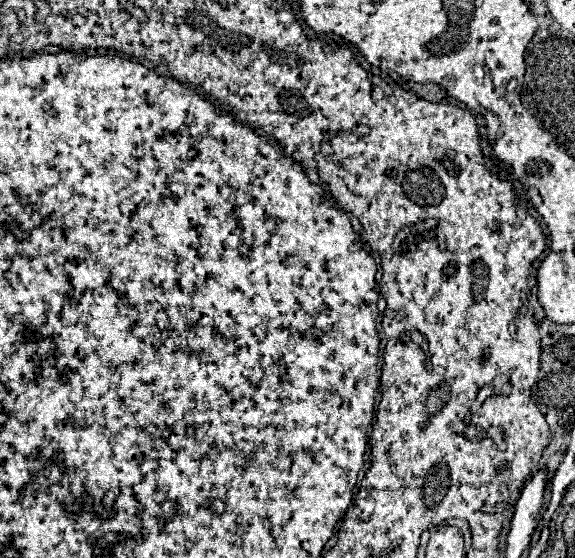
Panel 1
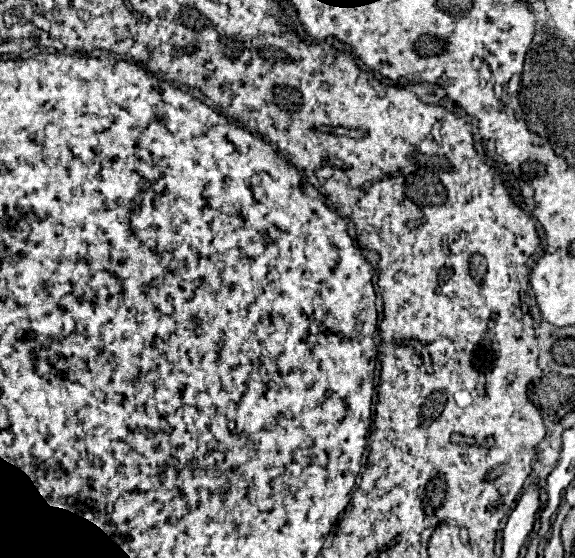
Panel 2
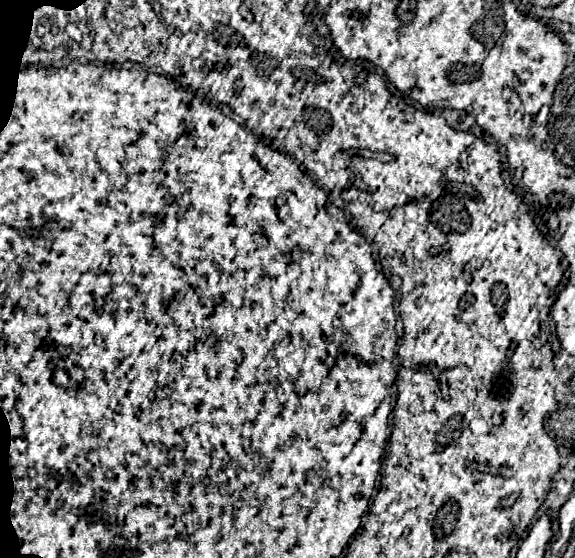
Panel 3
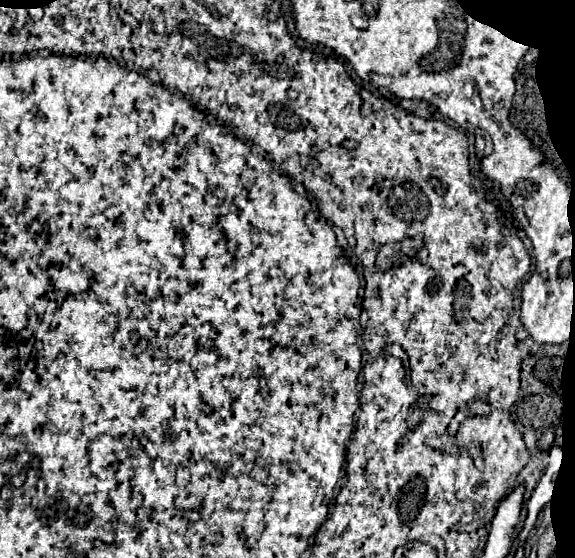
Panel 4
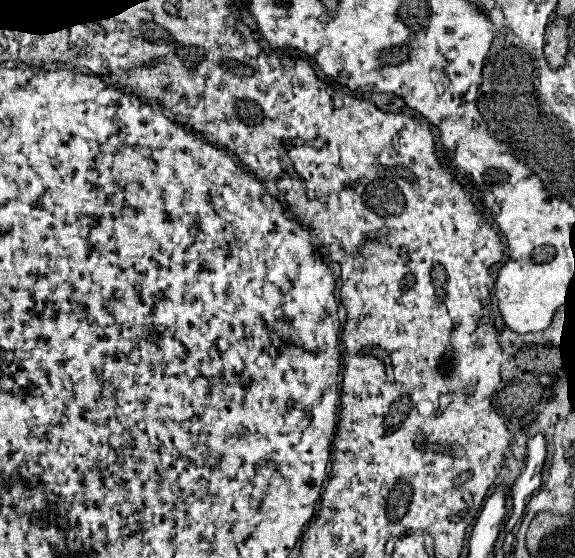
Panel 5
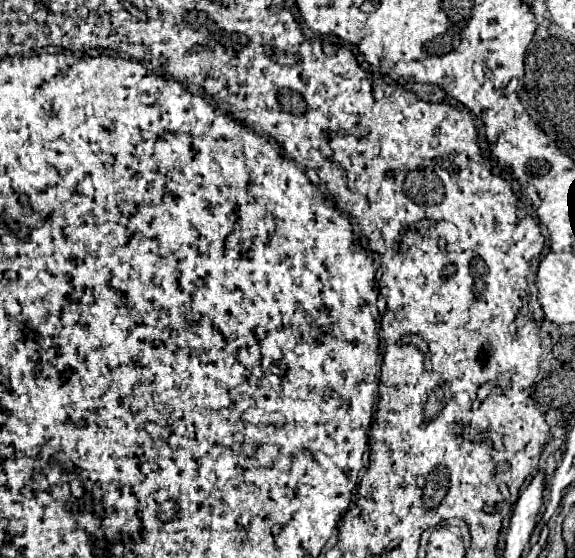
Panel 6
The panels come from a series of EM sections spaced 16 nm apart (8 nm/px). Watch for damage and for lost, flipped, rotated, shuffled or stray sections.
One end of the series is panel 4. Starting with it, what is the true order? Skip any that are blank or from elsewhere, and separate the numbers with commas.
4, 1, 6, 5, 3, 2

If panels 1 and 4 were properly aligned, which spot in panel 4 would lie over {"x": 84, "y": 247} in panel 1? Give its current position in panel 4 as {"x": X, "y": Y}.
{"x": 68, "y": 252}

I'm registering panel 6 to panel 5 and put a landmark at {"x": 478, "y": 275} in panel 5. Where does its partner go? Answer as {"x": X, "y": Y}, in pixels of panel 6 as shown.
{"x": 517, "y": 266}

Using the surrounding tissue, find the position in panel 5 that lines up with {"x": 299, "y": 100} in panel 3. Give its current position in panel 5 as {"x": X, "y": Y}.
{"x": 227, "y": 92}

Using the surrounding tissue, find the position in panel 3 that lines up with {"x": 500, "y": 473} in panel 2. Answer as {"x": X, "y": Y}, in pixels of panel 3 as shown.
{"x": 512, "y": 503}

